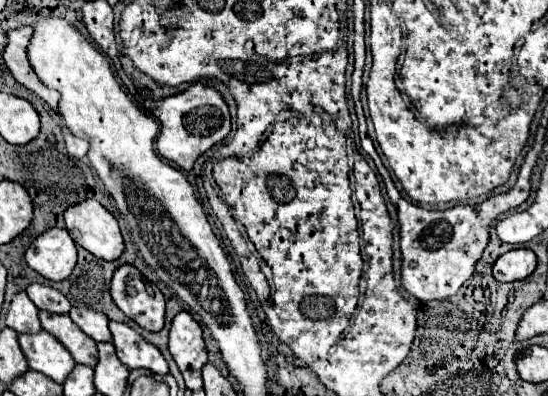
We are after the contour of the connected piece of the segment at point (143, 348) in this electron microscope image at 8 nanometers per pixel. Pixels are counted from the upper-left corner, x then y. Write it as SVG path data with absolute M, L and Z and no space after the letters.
M110 321L110 331L116 355L128 369L146 367L152 373L168 373L168 363L158 347L140 337L132 327L128 327L126 323Z

